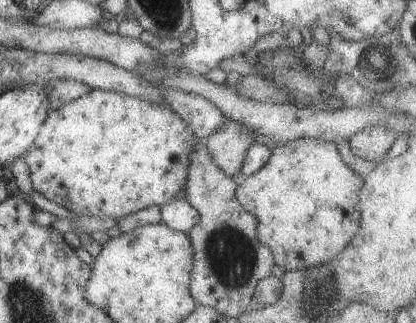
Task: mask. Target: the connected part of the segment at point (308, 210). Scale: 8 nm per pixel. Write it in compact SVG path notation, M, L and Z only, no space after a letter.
M301 137L272 149L268 161L258 171L238 180L235 196L238 203L256 218L257 240L270 248L275 263L287 272L328 263L346 247L358 227L358 215L354 215L354 209L350 207L362 184L363 177L354 175L342 161L337 143Z

